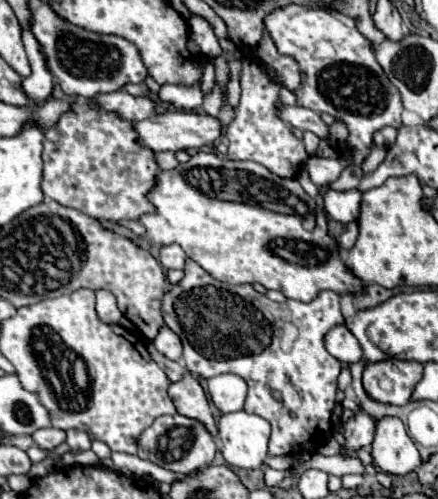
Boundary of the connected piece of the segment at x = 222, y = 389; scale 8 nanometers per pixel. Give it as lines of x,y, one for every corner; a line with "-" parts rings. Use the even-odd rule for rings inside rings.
220,374
208,380
208,392
220,412
238,412
246,400
246,382
234,374

